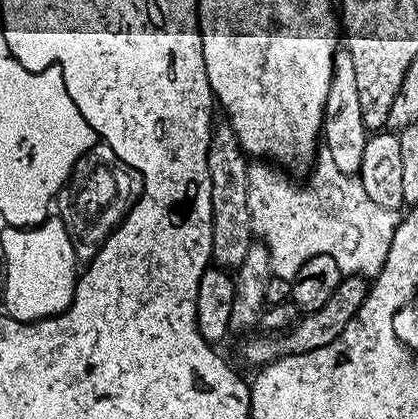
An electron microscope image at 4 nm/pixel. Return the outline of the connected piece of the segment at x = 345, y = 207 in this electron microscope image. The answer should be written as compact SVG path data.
M325 149L320 150L314 160L315 167L309 175L309 183L295 185L277 168L267 161L253 161L248 164L248 210L253 231L269 251L272 276L286 281L294 280L297 271L309 258L315 255L329 255L337 262L344 275L367 274L378 276L388 257L393 235L402 221L402 212L398 209L380 207L365 192L364 184L352 174L338 170L337 163Z

